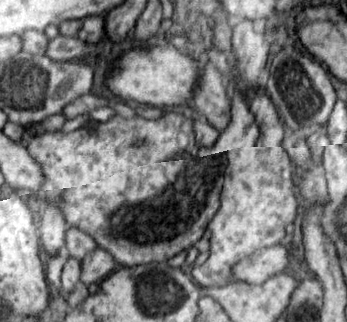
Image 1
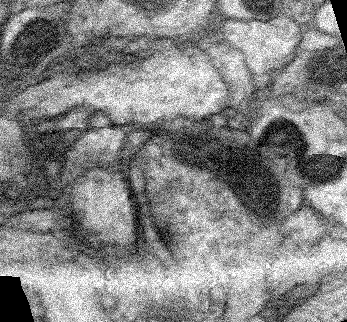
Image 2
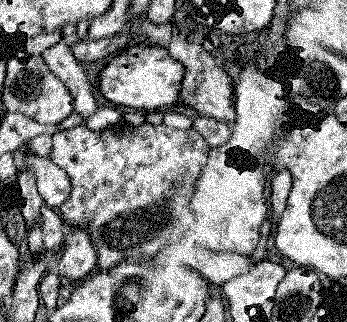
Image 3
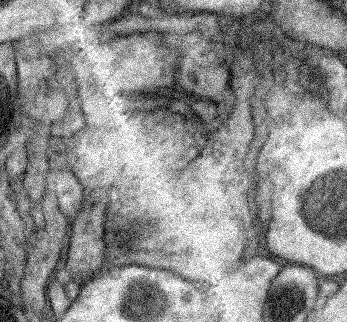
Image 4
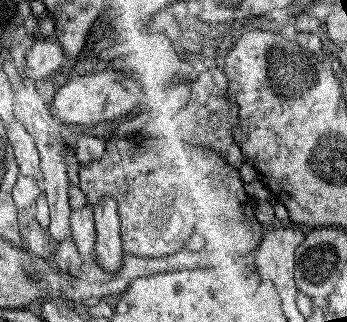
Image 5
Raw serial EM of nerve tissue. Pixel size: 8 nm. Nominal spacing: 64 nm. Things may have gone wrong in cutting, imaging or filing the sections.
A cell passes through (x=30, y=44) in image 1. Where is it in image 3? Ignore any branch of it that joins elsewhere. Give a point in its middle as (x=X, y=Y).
(x=64, y=67)

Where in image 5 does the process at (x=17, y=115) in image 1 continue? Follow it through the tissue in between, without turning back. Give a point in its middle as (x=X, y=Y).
(x=1, y=98)

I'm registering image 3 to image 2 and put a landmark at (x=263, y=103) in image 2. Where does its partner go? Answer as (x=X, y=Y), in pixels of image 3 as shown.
(x=193, y=284)

